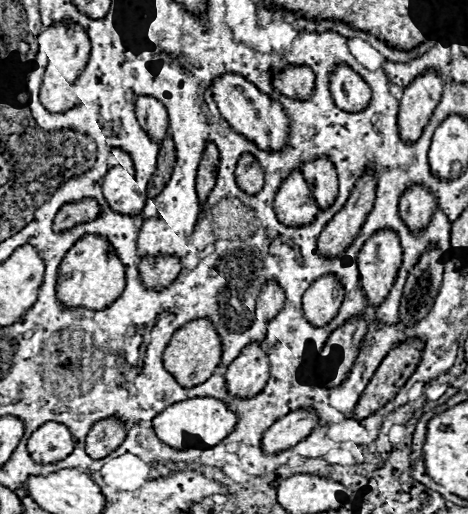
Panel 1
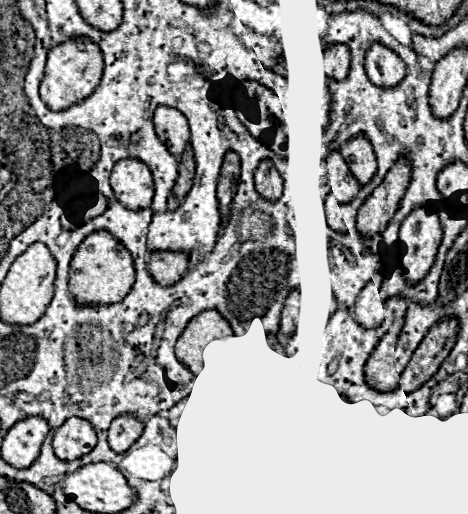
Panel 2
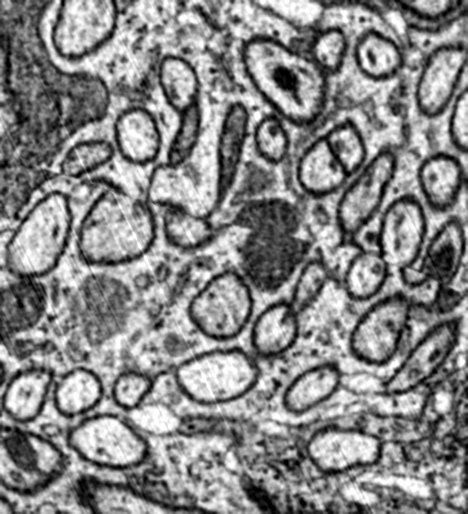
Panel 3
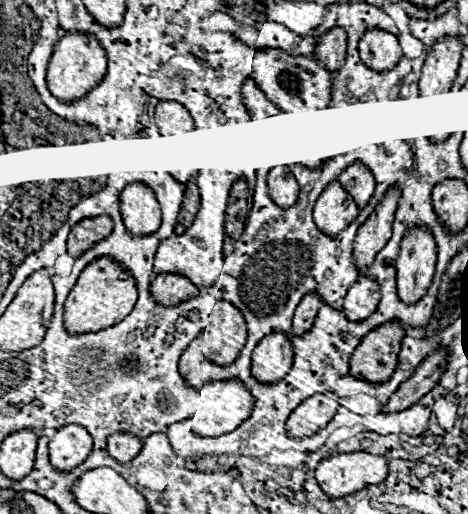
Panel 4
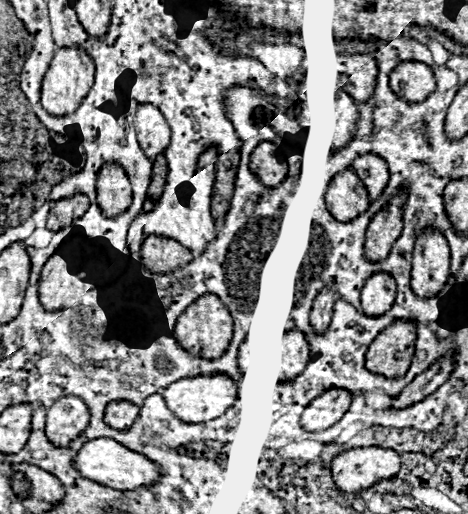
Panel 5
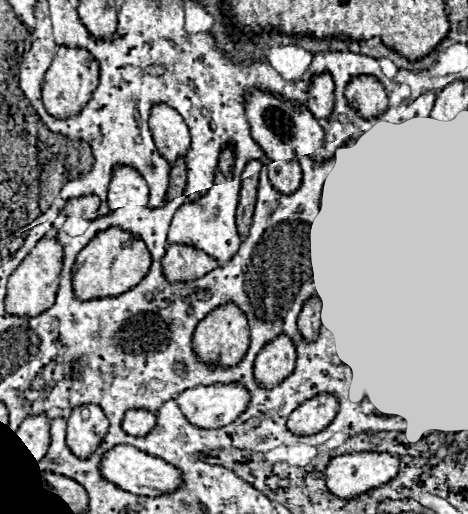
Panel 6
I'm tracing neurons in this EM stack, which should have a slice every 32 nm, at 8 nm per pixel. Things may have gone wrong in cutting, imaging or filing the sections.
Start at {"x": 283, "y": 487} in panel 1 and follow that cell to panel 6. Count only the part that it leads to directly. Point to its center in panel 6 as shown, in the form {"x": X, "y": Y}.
{"x": 351, "y": 475}

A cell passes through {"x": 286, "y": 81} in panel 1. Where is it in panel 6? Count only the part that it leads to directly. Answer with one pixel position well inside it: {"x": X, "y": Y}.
{"x": 320, "y": 94}

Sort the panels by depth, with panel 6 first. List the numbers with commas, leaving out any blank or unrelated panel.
6, 5, 4, 3, 2, 1

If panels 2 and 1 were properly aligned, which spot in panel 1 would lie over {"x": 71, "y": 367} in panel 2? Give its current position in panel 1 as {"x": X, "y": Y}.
{"x": 48, "y": 372}

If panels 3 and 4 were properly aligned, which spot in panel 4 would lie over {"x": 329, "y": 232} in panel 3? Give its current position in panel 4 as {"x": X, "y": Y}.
{"x": 345, "y": 264}

